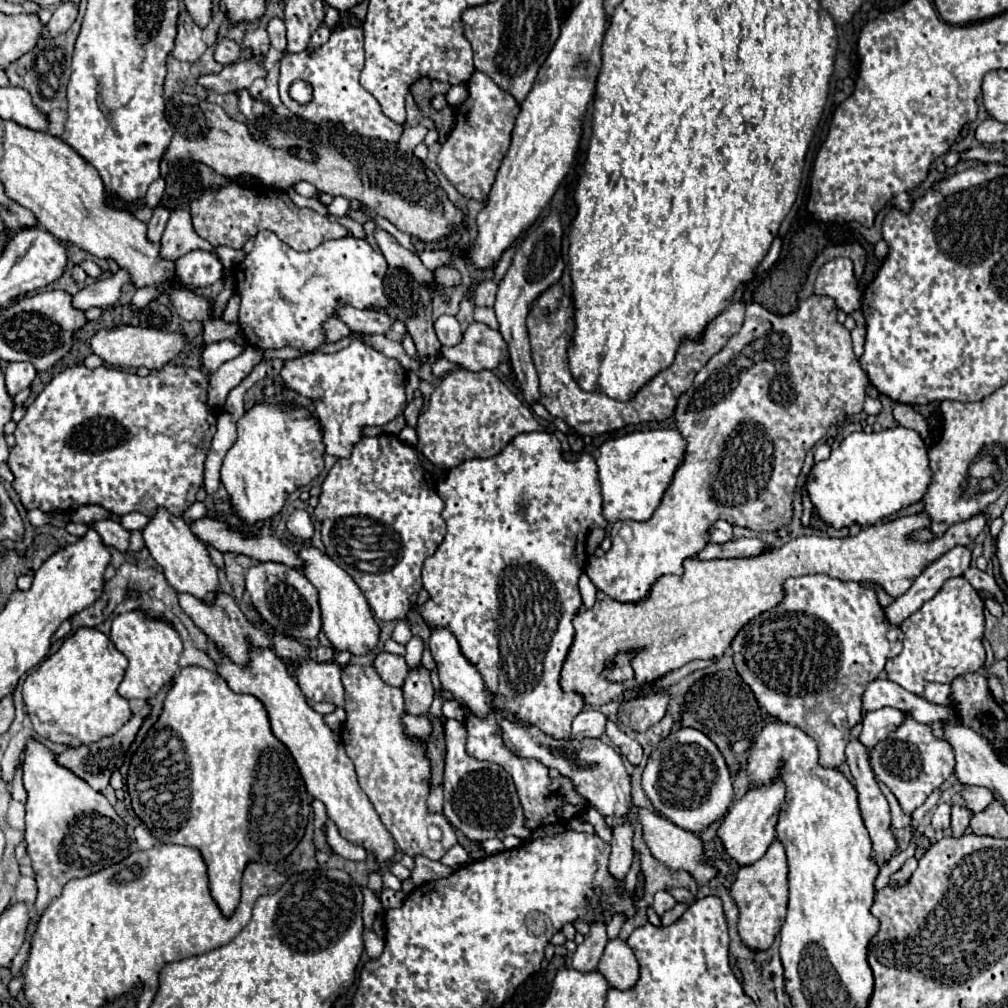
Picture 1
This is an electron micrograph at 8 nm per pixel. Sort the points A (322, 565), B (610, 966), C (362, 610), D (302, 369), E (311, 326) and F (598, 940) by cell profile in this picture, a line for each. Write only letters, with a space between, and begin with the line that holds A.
A C
B
D
E
F

